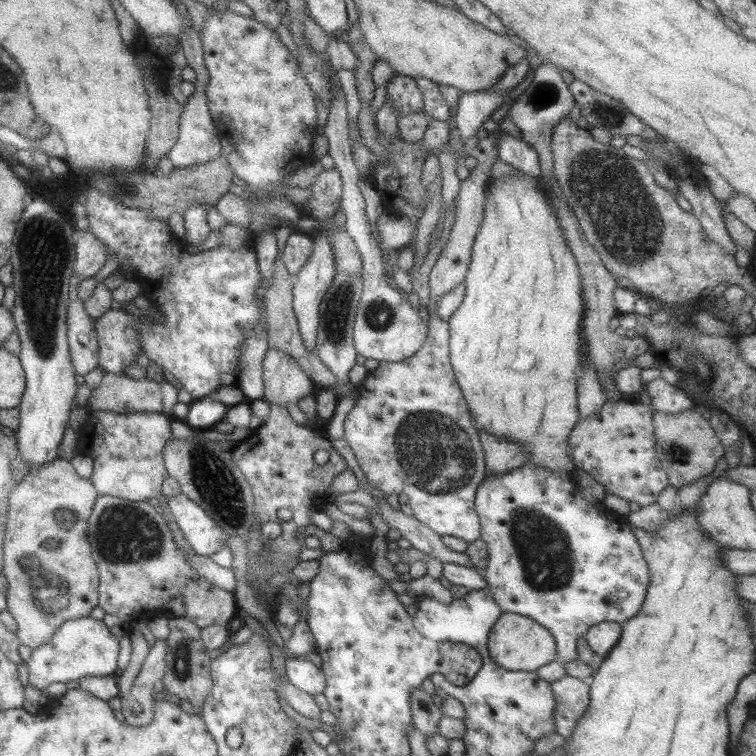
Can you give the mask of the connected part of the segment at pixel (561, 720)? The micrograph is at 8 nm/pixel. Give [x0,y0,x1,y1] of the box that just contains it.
[550,676,589,741]

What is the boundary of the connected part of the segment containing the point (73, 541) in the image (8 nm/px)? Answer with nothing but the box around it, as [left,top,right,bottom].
[1,458,98,650]

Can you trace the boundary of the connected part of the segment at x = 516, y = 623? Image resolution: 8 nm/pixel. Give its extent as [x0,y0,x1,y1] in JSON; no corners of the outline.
[485,613,556,672]

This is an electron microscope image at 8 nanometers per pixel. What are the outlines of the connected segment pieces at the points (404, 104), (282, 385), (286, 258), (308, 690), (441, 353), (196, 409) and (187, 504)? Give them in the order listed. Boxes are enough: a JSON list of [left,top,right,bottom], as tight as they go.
[[385,73,424,118],[261,348,313,406],[281,231,313,276],[284,659,325,696],[343,315,485,542],[183,396,228,429],[165,494,228,556]]

